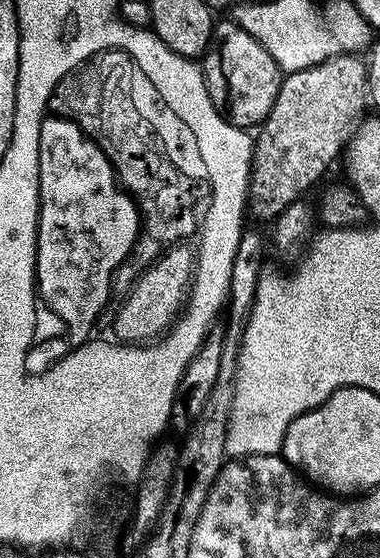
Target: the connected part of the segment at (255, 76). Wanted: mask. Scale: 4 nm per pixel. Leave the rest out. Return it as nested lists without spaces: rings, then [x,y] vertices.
[[[232,20],[218,21],[213,28],[213,39],[206,48],[199,62],[201,75],[205,77],[205,87],[209,93],[211,104],[233,126],[257,128],[264,122],[275,104],[275,96],[279,96],[283,71],[271,60],[271,54],[253,36],[243,32],[239,24]]]

